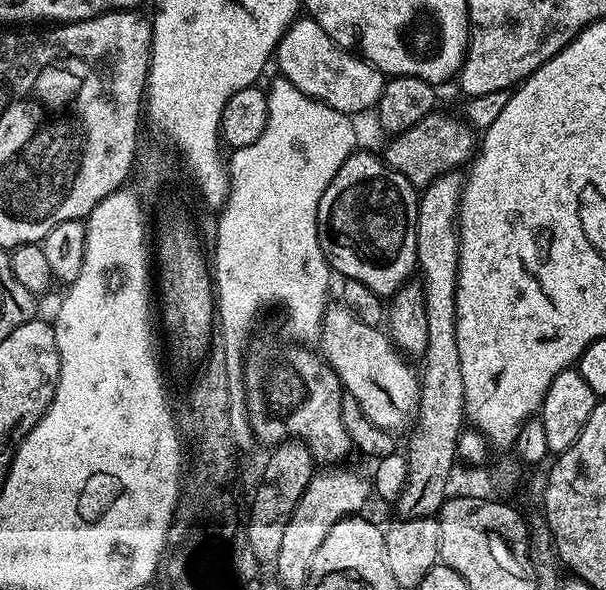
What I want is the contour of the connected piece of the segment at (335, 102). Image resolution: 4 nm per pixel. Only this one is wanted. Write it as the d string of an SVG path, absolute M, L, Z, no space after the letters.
M308 16L298 17L289 25L277 45L275 66L276 62L281 69L278 70L280 77L295 84L299 92L350 116L357 116L360 110L372 111L387 81L386 75L377 67L331 40L331 36L319 28L317 21Z

